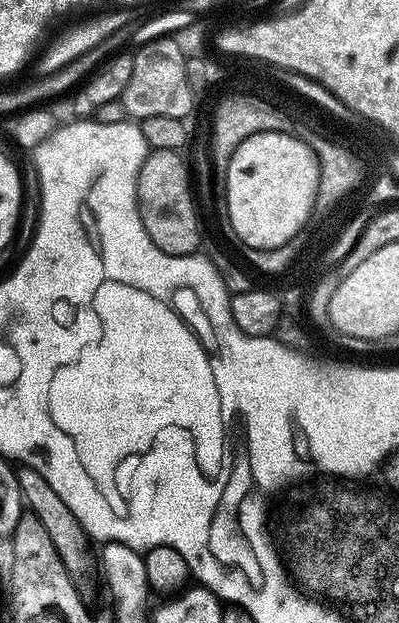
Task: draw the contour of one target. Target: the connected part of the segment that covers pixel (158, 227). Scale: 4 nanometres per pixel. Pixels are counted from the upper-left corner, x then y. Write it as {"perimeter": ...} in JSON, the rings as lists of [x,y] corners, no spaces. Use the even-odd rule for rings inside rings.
{"perimeter":[[[150,151],[138,174],[138,212],[148,237],[169,255],[192,255],[199,250],[198,211],[190,192],[190,171],[176,151]]]}

